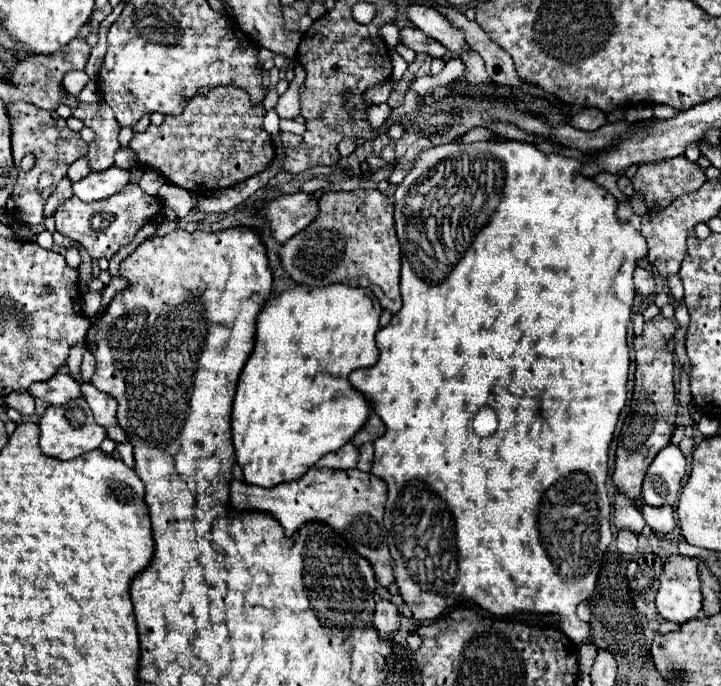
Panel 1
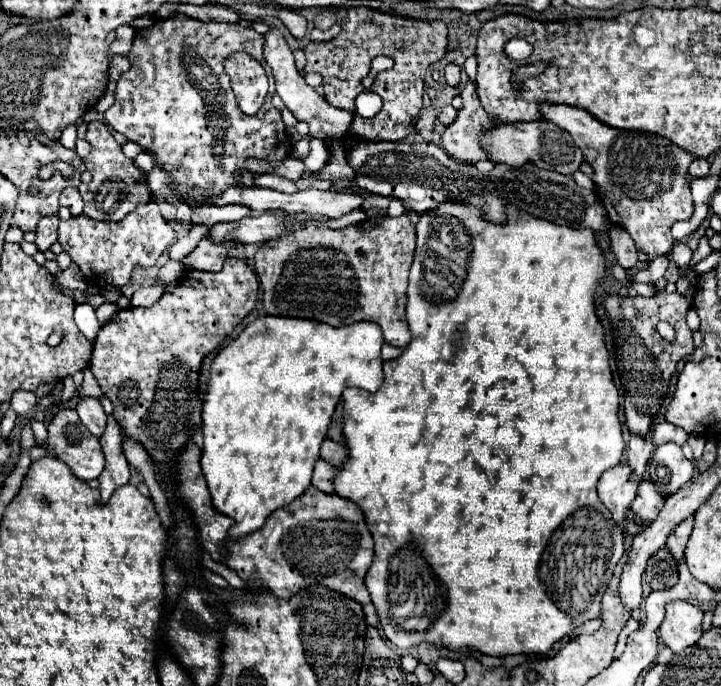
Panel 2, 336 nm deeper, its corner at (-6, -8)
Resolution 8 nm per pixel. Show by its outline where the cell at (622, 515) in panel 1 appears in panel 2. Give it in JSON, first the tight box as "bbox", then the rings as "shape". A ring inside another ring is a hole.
{"bbox":[627,435,653,483],"shape":[[[631,435],[629,443],[627,443],[627,465],[631,467],[631,481],[635,481],[635,483],[643,481],[643,475],[647,471],[649,459],[651,459],[651,451],[653,451],[651,441]]]}

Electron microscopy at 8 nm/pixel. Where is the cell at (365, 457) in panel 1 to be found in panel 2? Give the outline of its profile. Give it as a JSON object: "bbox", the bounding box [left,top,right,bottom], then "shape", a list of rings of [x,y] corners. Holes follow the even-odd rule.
{"bbox":[321,439,349,465],"shape":[[[325,439],[323,445],[321,445],[321,457],[331,463],[331,465],[343,465],[349,457],[349,451],[347,451],[347,445],[345,443],[337,443],[337,441],[331,441],[331,439]]]}

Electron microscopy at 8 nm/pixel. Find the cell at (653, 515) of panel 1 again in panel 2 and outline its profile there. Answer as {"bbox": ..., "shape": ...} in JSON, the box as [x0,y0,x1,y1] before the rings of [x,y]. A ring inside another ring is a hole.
{"bbox":[631,481,663,523],"shape":[[[643,481],[631,505],[633,515],[637,515],[645,523],[651,523],[653,519],[657,519],[661,507],[663,507],[663,497],[655,491],[655,485],[651,481]]]}

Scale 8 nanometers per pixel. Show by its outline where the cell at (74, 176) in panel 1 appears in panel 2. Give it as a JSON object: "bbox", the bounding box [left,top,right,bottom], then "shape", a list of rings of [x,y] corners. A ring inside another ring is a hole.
{"bbox":[59,187,83,217],"shape":[[[67,187],[61,191],[61,197],[59,197],[59,203],[69,207],[71,209],[71,215],[77,217],[83,213],[83,199],[79,195],[79,191],[75,187]]]}

